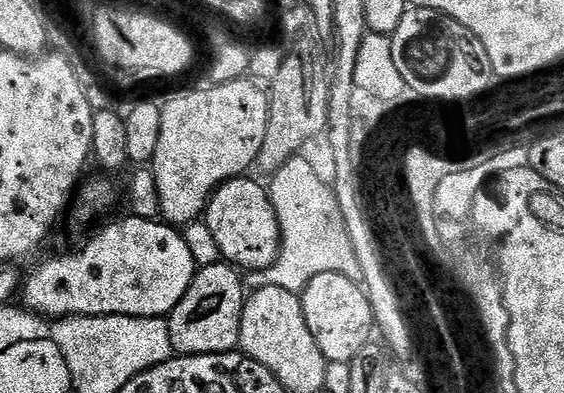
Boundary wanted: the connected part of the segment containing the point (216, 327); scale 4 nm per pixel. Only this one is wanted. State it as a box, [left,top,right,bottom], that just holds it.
[168,260,248,355]

